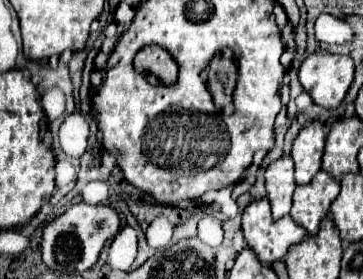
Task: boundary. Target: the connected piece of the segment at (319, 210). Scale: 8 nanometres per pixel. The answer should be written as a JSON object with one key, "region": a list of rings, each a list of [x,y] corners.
{"region":[[[320,170],[312,182],[306,186],[298,186],[294,192],[294,204],[290,210],[292,220],[306,228],[308,234],[316,234],[322,218],[328,216],[330,204],[336,200],[340,192],[340,182],[330,174]]]}

